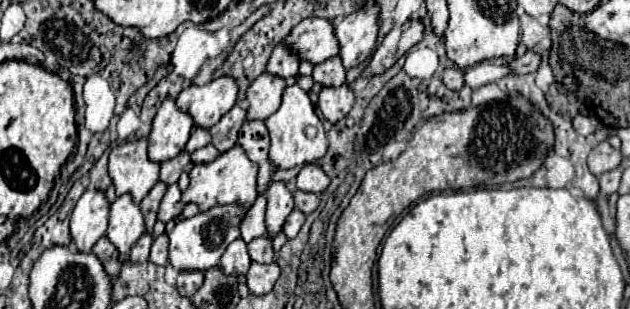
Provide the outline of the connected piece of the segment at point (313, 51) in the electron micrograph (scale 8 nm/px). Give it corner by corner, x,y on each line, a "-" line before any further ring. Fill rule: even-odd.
306,18
286,36
284,44
294,52
302,62
314,66
338,54
338,42
334,38
332,22
322,18

